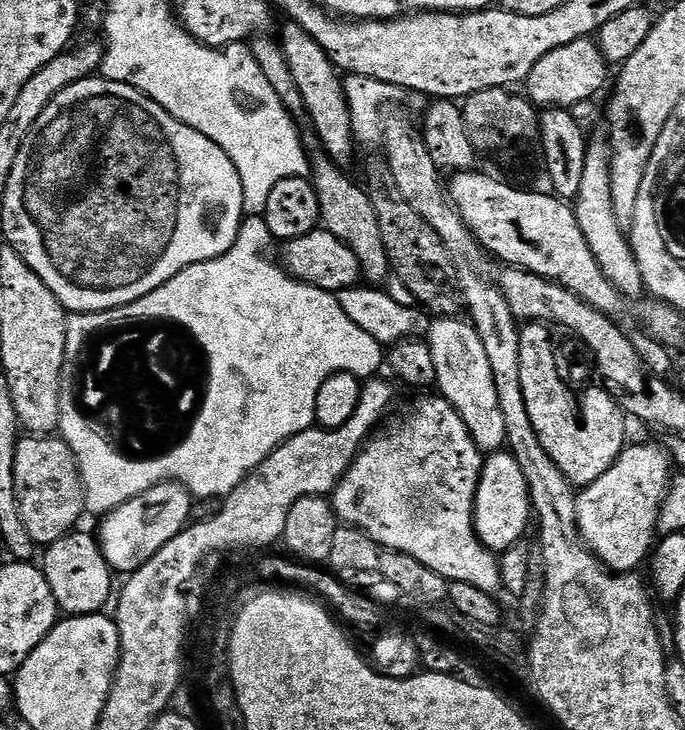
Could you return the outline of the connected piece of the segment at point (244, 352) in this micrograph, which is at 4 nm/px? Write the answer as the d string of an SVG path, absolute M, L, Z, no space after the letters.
M248 216L241 223L240 233L234 242L234 246L230 250L226 250L224 254L207 260L206 262L198 262L191 264L189 268L184 268L174 278L170 278L162 286L158 286L150 294L146 294L142 298L138 298L132 304L127 304L121 308L111 308L105 312L78 312L69 315L68 333L66 334L66 354L64 360L72 360L72 356L77 356L77 351L81 349L81 343L85 339L85 335L92 328L97 328L100 324L107 325L115 320L124 320L127 316L176 316L176 320L184 320L184 324L192 324L192 328L196 328L196 336L200 336L200 340L204 340L204 352L212 352L212 392L208 392L208 408L204 408L204 416L200 416L200 424L196 424L196 432L192 432L192 440L188 440L188 444L184 444L184 448L180 448L180 452L176 452L176 456L172 454L147 454L130 456L120 452L114 448L111 442L99 432L101 432L89 418L81 412L80 407L75 398L68 398L68 365L63 364L63 376L60 379L60 427L58 429L62 440L66 441L71 448L76 460L79 462L80 477L83 479L85 509L91 513L104 516L117 508L118 505L125 504L127 500L136 497L138 494L147 489L153 488L154 485L167 482L175 482L184 485L193 497L208 500L211 496L220 496L226 498L228 495L244 481L245 476L249 472L256 469L258 465L274 449L280 447L284 441L296 436L299 432L305 432L307 428L316 424L316 403L318 402L318 390L322 390L322 382L335 372L349 372L361 378L372 378L377 375L376 372L382 368L382 345L376 341L370 334L362 330L357 323L352 322L346 311L340 305L339 299L333 293L315 288L312 284L304 284L303 281L297 280L296 277L288 275L287 271L279 263L276 264L268 257L268 251L274 245L274 238L270 234L270 230L266 226L263 216Z

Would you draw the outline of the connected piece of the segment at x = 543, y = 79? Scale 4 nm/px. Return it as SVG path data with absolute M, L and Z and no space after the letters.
M595 39L575 40L566 46L558 46L558 50L550 50L534 70L530 70L526 81L527 99L537 106L575 109L575 104L588 100L592 92L596 92L604 84L610 65L600 53L600 45Z

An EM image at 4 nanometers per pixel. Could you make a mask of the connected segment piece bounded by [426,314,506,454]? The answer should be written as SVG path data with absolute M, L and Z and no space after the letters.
M448 314L445 320L433 319L426 333L428 345L434 354L436 383L439 395L458 410L466 428L480 447L481 453L491 454L506 444L506 422L498 407L498 389L494 387L494 370L490 370L490 358L486 358L486 346L478 338L478 330L467 319L455 320Z

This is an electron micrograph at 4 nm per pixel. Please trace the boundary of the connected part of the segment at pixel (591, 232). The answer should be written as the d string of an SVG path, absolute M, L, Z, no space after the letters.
M602 135L592 136L586 150L586 166L582 170L582 182L574 201L574 211L578 218L578 226L590 246L590 252L604 271L604 277L615 288L620 289L621 296L631 298L632 295L643 297L646 289L642 270L638 270L638 258L634 258L634 250L629 233L620 225L614 210L614 194L610 190L612 177L612 149L609 141Z

